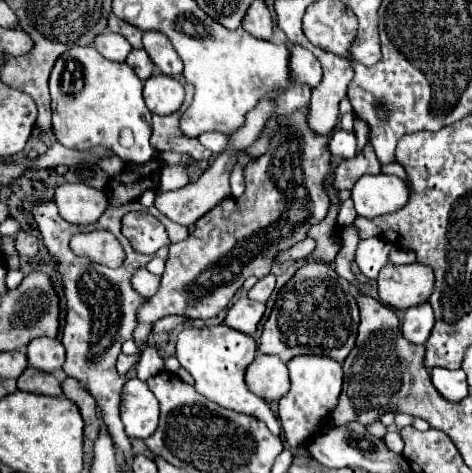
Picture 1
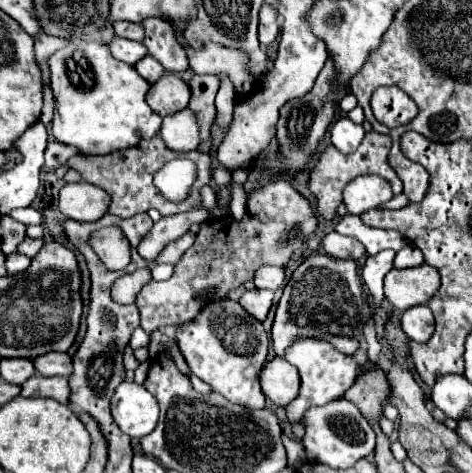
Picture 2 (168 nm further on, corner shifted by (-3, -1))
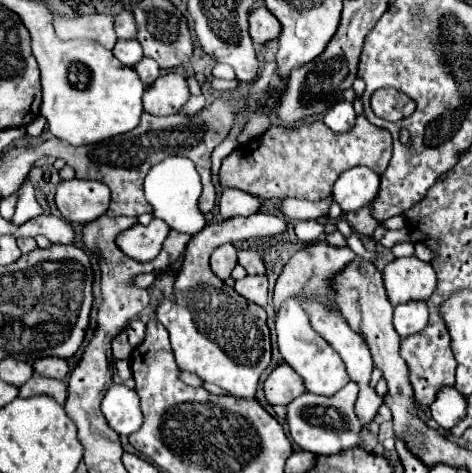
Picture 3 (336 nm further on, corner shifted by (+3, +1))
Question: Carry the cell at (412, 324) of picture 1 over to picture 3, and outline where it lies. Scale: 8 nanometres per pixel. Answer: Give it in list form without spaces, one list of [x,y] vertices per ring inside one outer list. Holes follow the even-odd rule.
[[[408,301],[394,307],[394,329],[404,339],[408,335],[420,333],[428,321],[428,307],[424,301]]]

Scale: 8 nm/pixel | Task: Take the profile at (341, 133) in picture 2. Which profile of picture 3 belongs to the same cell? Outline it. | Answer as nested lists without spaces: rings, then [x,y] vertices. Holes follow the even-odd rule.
[[[340,99],[340,101],[324,115],[324,123],[326,123],[332,131],[336,131],[336,133],[346,133],[348,129],[352,129],[354,119],[356,119],[354,107],[352,107],[352,103],[346,101],[346,99]]]

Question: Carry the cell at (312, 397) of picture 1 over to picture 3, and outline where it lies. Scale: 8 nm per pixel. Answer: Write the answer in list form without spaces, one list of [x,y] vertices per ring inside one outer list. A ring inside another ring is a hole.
[[[288,297],[280,305],[280,311],[276,317],[276,333],[278,333],[280,355],[304,379],[306,391],[316,395],[332,395],[348,383],[344,361],[340,361],[340,355],[308,325],[308,315],[304,313],[300,299]]]

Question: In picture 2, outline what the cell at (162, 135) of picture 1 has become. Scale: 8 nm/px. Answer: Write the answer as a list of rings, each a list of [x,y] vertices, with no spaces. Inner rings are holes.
[[[194,75],[190,79],[190,87],[192,87],[192,97],[190,97],[188,109],[198,119],[200,141],[210,141],[212,123],[214,123],[214,117],[216,117],[214,97],[218,93],[220,81],[214,75]]]

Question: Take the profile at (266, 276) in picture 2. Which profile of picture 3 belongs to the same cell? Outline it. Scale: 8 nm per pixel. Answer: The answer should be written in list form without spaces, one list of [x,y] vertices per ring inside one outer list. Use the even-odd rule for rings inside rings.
[[[238,249],[238,263],[248,273],[266,273],[262,257],[256,251],[252,251],[252,249]]]

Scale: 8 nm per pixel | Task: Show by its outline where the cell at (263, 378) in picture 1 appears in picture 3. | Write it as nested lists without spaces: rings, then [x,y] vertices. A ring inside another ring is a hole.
[[[282,363],[268,375],[264,391],[270,405],[288,405],[292,399],[304,395],[306,387],[300,375],[290,365]]]

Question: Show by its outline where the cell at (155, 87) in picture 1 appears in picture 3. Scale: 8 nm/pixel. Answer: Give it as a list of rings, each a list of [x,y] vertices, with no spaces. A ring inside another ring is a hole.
[[[182,73],[160,75],[144,93],[144,111],[150,115],[174,115],[190,99],[188,83]]]

